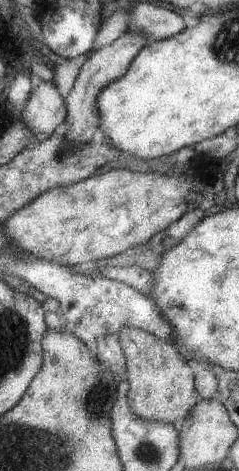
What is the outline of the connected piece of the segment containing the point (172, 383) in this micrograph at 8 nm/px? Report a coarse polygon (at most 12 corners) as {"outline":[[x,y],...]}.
{"outline":[[117,333],[131,410],[178,425],[197,402],[171,342]]}

